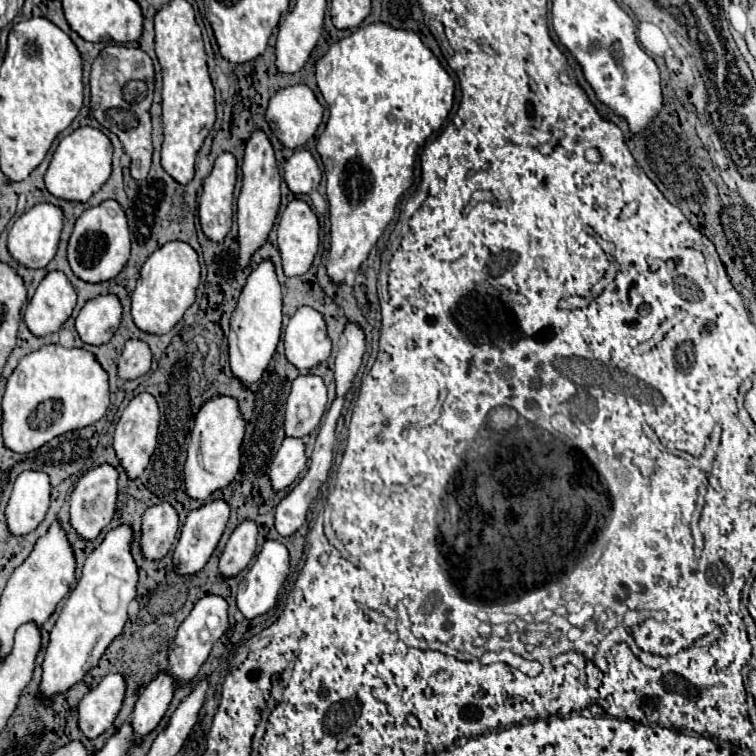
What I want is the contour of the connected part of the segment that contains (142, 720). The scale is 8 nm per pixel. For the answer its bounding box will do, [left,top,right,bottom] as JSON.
[133,672,175,742]

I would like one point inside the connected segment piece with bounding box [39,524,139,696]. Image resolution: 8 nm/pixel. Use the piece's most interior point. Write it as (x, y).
(94, 615)

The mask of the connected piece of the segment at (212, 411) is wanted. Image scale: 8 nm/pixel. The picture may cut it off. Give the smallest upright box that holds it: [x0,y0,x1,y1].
[185,394,245,500]

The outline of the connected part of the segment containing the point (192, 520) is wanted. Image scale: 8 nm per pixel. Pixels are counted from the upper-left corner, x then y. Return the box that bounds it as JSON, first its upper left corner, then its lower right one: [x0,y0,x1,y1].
[173,500,231,574]

